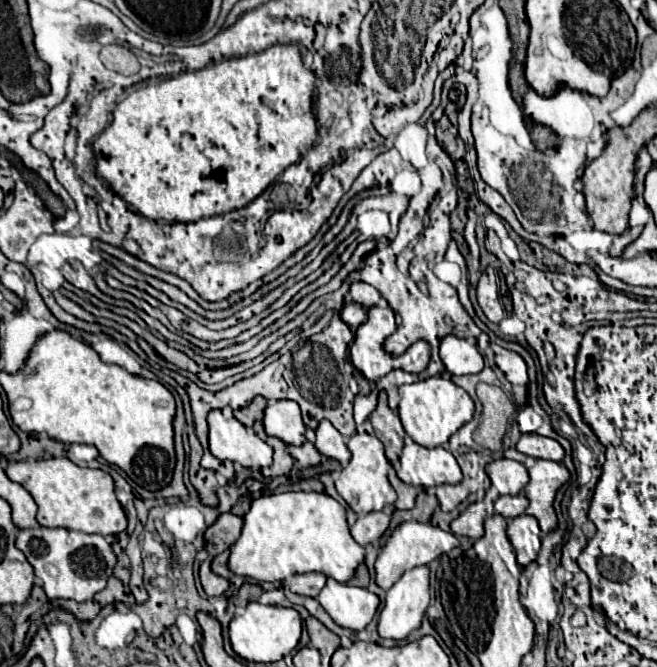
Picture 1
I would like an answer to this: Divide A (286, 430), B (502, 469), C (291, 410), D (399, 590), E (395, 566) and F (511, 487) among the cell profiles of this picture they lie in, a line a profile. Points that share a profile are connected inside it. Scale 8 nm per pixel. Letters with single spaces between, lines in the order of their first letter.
A C
B F
D
E

